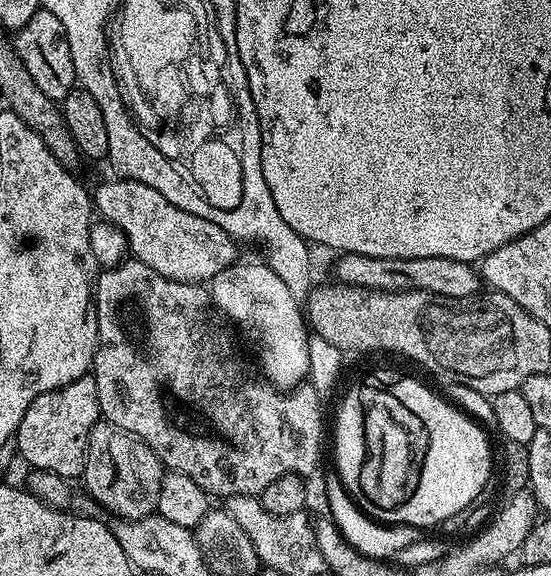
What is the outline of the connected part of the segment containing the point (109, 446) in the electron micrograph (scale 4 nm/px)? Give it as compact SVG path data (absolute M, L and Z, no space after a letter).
M98 419L91 427L91 435L85 452L84 492L97 502L102 510L114 513L123 521L142 521L157 512L159 487L166 470L161 460L133 434L115 427L111 422Z

